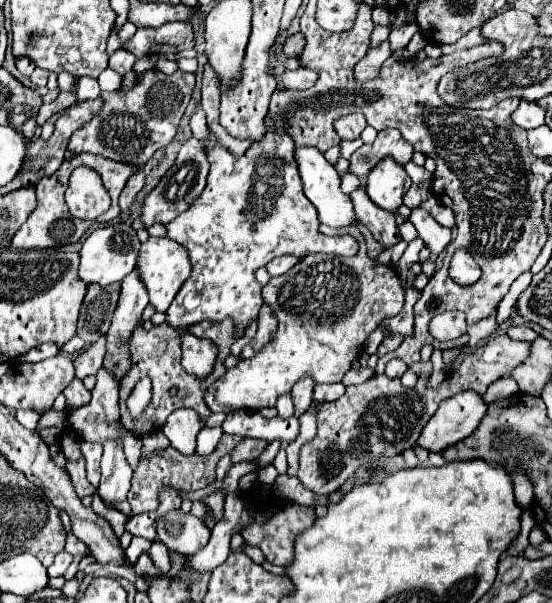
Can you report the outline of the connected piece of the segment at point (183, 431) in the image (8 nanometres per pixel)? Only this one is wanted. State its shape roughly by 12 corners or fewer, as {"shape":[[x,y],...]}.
{"shape":[[180,408],[162,430],[182,454],[192,454],[204,426],[220,426],[226,414],[206,422],[194,410]]}

